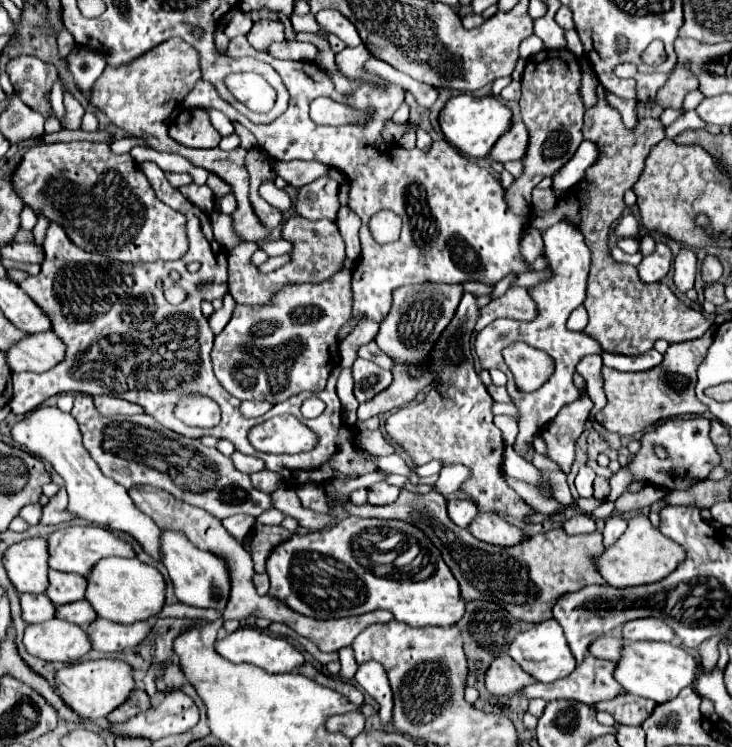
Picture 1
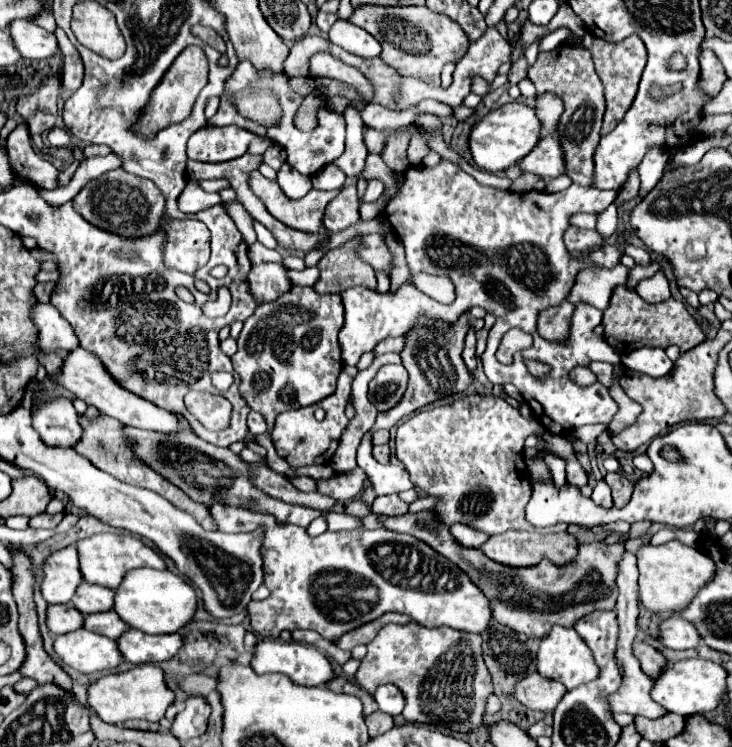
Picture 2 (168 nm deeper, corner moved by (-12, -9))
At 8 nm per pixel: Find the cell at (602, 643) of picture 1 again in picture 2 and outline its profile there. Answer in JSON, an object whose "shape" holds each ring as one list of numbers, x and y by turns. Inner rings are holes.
{"shape":[[636,642,636,644,632,644,632,652,634,652,634,656,638,658,642,670,644,670,650,678,656,678,656,676,660,674,660,666,666,664,666,658,664,658,656,648,652,648,652,646,648,646,648,644,638,644,638,642]]}

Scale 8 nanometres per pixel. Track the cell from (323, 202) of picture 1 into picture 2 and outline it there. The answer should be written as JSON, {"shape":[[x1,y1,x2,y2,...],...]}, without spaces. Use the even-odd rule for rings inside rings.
{"shape":[[350,182,340,188,338,196,330,200,326,212,324,212,324,228,330,232,340,232,348,228,350,224,356,224,360,220,358,214,358,194,356,194,356,184]]}

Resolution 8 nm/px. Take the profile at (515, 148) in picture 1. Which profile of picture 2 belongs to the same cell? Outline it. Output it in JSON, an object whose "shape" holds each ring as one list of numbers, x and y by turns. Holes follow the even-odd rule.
{"shape":[[548,134,542,136,540,142,518,162,522,172,532,172,542,180,552,180,564,174,564,160,560,156,560,142]]}

